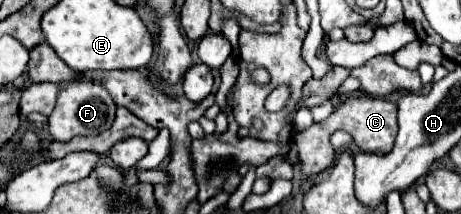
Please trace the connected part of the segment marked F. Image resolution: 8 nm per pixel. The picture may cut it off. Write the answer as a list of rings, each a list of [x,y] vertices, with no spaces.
[[[73,81],[59,91],[57,105],[49,115],[49,133],[55,141],[69,141],[77,135],[99,135],[107,131],[115,119],[117,105],[101,83],[95,81]]]

